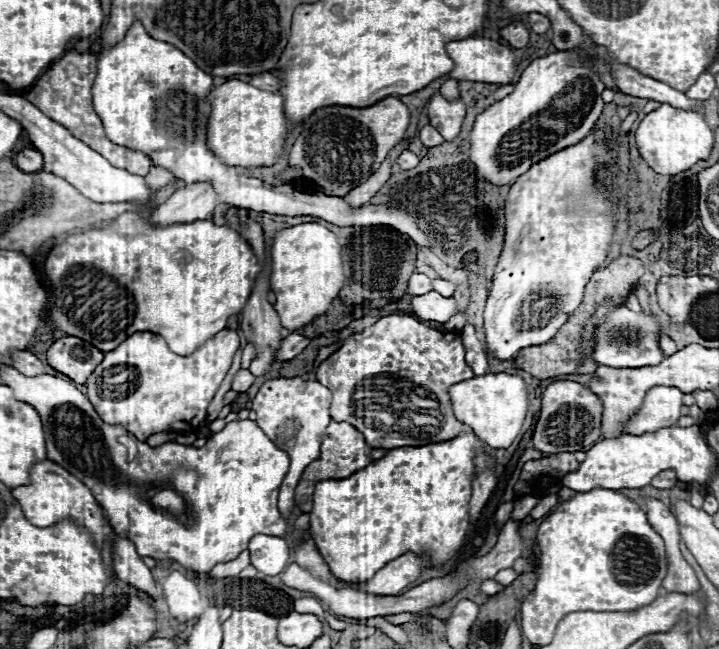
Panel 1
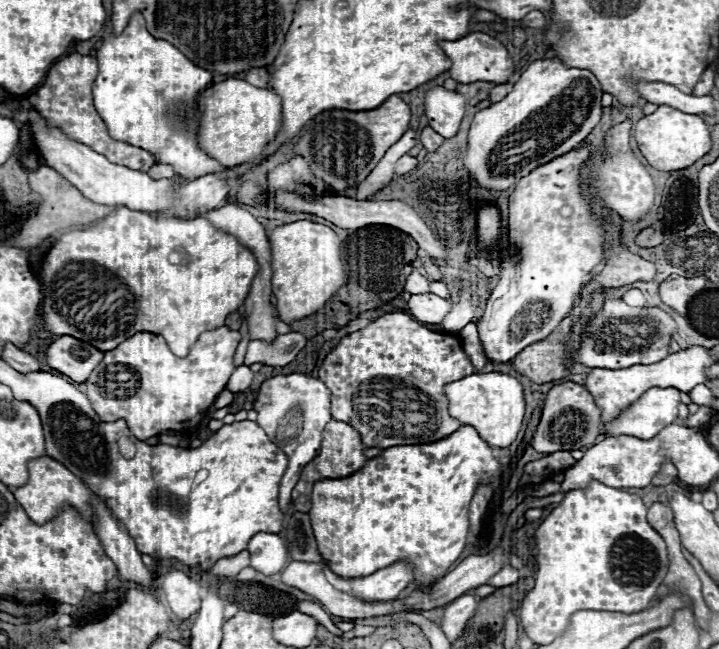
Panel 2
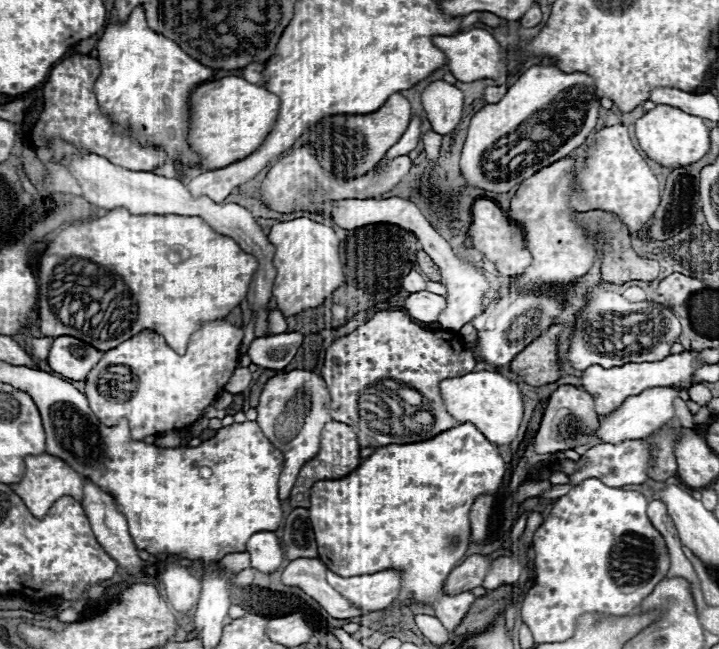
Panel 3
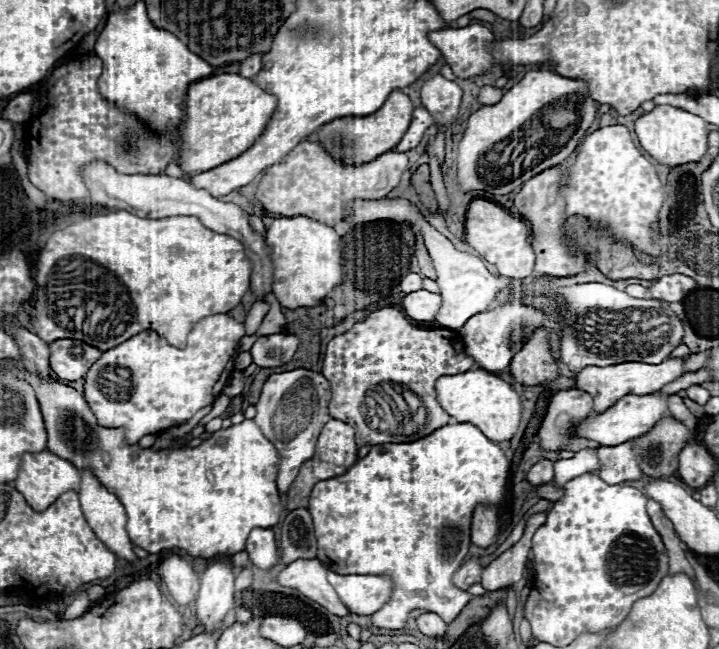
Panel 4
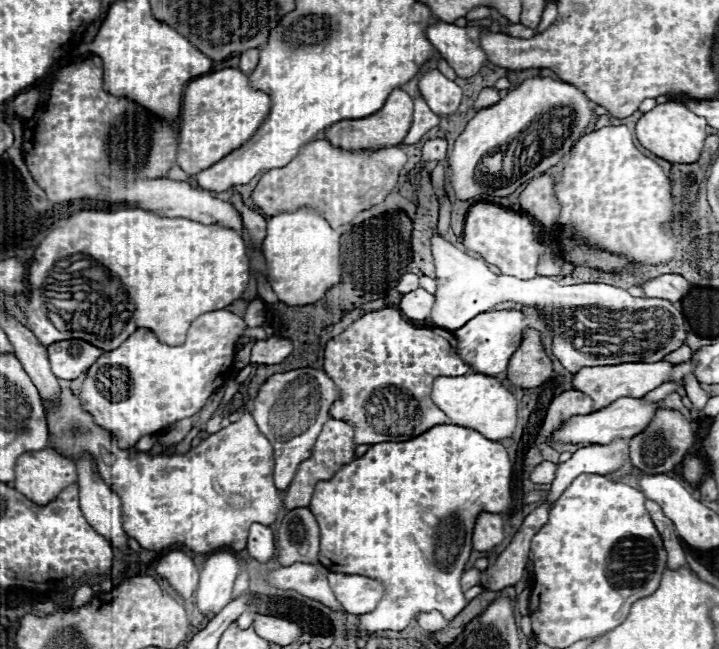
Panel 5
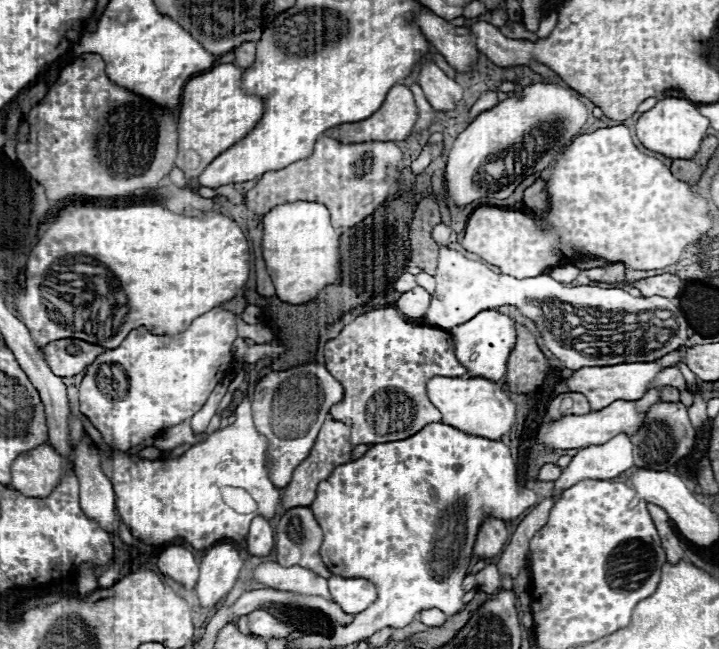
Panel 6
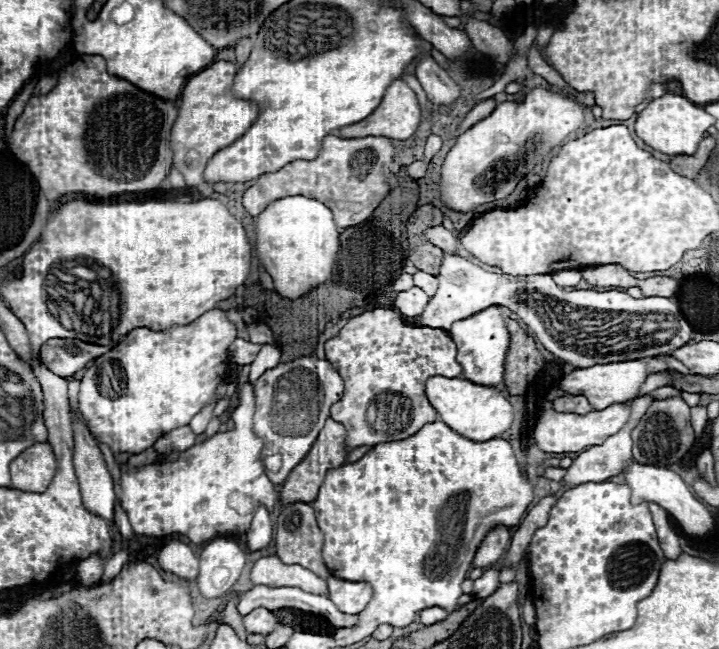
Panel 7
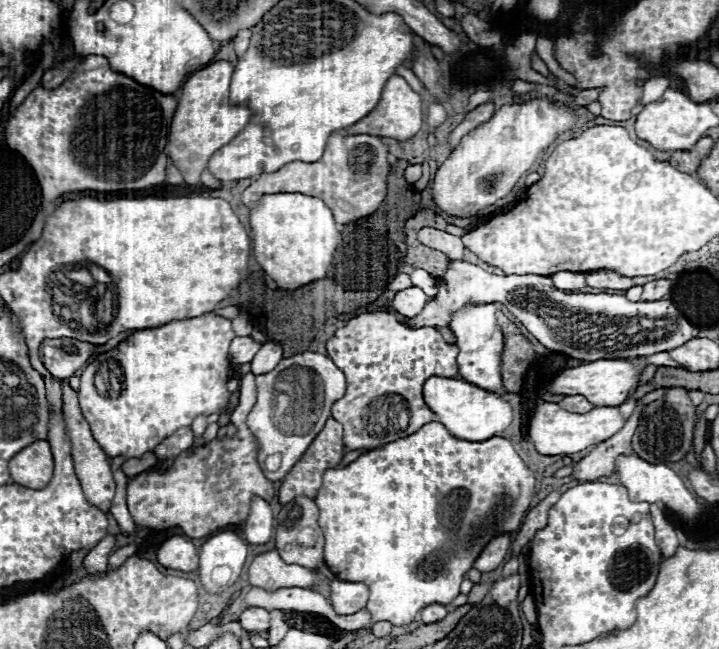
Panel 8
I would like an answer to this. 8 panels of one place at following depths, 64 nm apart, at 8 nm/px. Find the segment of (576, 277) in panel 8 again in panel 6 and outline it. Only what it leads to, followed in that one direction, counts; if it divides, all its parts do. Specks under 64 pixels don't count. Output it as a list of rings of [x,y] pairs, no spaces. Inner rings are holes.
[[[566,264],[566,266],[558,266],[552,270],[552,278],[558,282],[572,282],[578,276],[578,268],[574,264]]]

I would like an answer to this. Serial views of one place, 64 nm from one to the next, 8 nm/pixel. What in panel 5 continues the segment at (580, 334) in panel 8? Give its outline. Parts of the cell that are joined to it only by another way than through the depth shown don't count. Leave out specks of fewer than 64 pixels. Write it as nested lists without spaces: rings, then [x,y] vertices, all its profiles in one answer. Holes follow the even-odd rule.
[[[432,234],[430,248],[436,264],[436,304],[432,322],[444,330],[458,330],[480,312],[492,310],[500,302],[518,302],[538,306],[550,320],[552,352],[572,374],[590,364],[622,364],[622,362],[660,362],[666,354],[684,344],[686,328],[680,310],[660,298],[634,298],[626,290],[608,284],[572,284],[562,286],[550,276],[518,280],[488,270],[482,258],[472,258],[452,246],[440,234]],[[578,336],[578,350],[576,340]]]

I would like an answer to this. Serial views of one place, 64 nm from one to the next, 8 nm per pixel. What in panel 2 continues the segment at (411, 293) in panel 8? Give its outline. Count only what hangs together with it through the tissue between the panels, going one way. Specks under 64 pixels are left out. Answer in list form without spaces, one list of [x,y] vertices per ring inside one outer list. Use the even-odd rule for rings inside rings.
[[[414,294],[408,300],[410,314],[426,324],[440,324],[444,316],[450,312],[452,302],[446,298],[440,298],[436,294]]]

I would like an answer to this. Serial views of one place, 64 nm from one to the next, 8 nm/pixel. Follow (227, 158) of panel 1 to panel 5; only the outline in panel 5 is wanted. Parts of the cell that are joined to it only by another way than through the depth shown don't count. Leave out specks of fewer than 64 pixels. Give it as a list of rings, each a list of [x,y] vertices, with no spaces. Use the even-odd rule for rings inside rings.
[[[226,68],[192,80],[184,92],[180,146],[176,158],[178,166],[190,176],[210,168],[230,152],[244,146],[262,126],[262,122],[270,114],[270,108],[270,96],[262,90],[254,90],[248,84],[248,76],[240,70]]]

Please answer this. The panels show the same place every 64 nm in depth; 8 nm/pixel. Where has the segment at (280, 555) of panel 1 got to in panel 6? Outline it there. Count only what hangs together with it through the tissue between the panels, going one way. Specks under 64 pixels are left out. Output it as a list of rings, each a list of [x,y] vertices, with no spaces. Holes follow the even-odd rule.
[[[254,518],[248,534],[248,552],[252,556],[268,556],[274,546],[274,532],[262,518]]]

